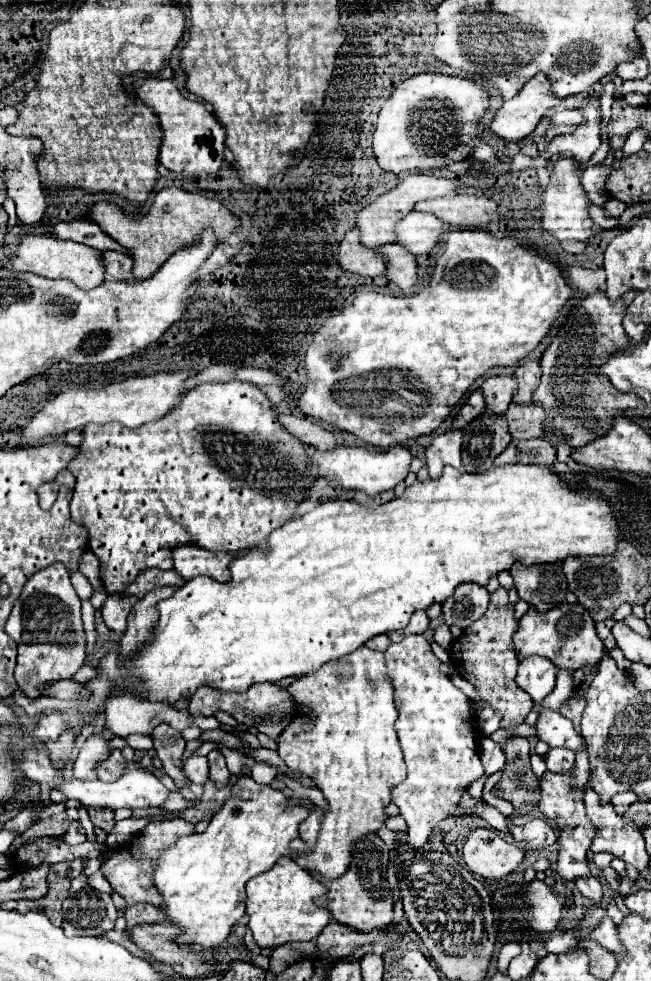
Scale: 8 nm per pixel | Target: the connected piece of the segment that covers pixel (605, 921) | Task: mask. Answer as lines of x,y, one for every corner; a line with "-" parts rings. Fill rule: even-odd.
604,916
600,920
600,924
590,932
590,934
578,934
578,940
596,940
600,946
608,948
610,952
620,952
624,950
620,946
620,940
616,938
616,924
612,922
612,918

